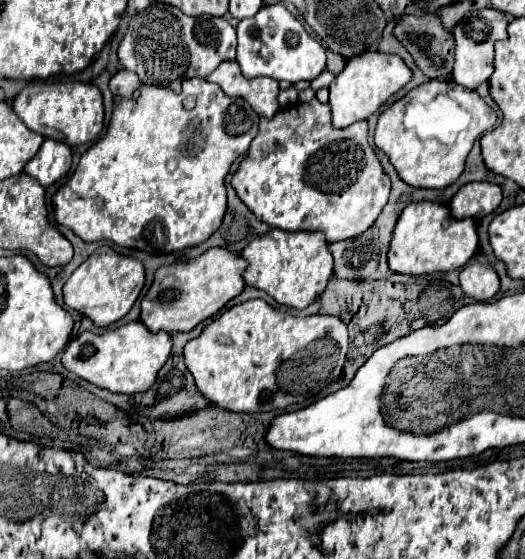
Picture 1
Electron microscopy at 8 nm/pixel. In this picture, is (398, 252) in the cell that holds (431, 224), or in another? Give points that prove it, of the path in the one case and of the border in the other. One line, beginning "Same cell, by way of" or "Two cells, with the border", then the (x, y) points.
Same cell, by way of (415, 240)

